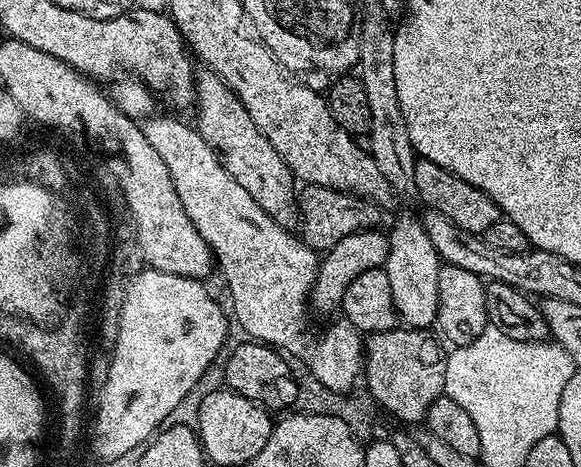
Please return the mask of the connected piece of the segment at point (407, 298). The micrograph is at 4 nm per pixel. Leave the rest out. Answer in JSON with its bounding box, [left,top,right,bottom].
[382,213,442,328]

